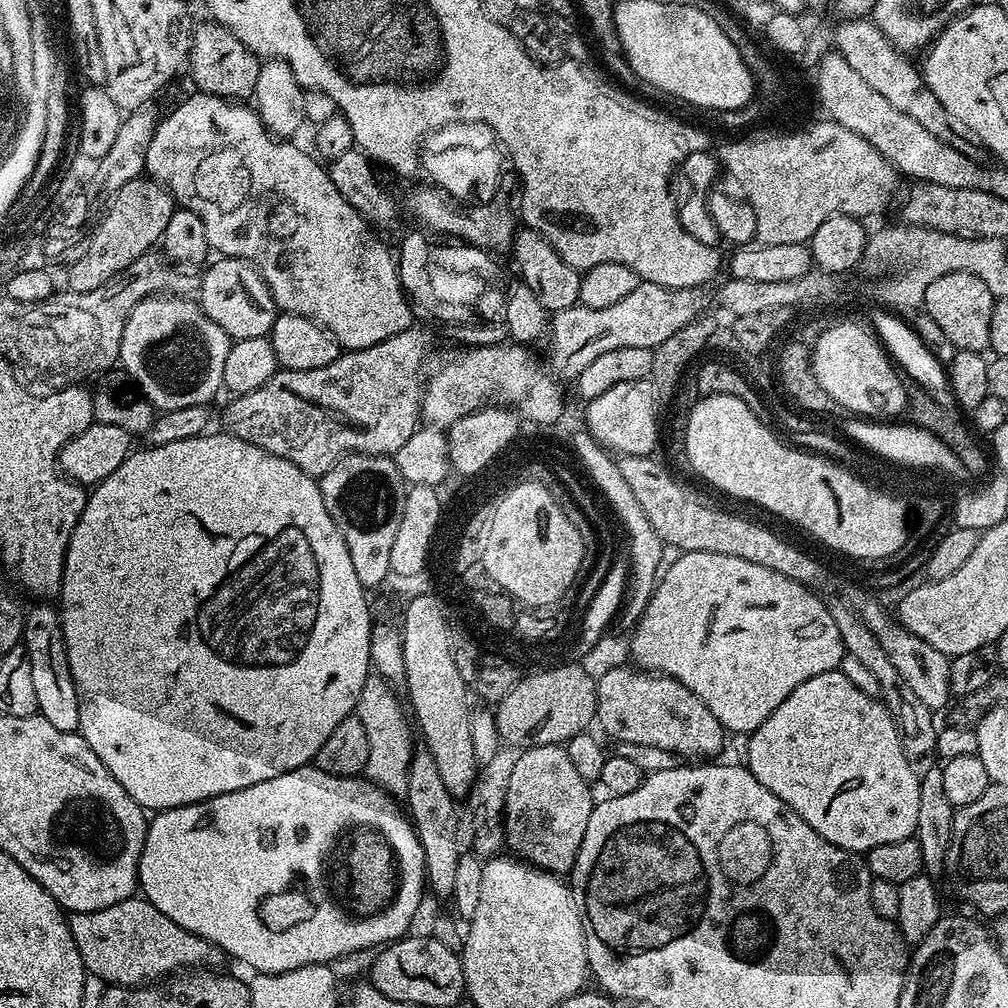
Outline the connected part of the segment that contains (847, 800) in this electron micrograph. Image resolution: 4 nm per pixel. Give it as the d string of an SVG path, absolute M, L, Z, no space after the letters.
M837 670L806 678L747 740L748 771L826 842L847 852L867 854L874 846L915 837L920 776L903 752L900 732L888 708L877 697L862 694L846 674Z

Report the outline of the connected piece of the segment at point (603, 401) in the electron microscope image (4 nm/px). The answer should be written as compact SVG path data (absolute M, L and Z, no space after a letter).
M651 379L618 382L618 386L610 386L610 390L583 405L586 430L609 453L652 456L660 440L660 403L661 397Z

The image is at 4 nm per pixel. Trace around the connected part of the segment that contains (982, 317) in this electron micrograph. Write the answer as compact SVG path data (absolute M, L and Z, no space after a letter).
M951 272L942 274L942 278L934 278L934 282L926 286L922 308L927 316L934 318L934 323L946 333L950 342L954 342L957 350L984 352L990 342L990 313L996 299L982 278L974 278L974 274L965 272Z

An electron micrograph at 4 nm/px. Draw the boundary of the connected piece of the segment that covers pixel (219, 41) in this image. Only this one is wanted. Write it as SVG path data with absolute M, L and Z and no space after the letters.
M215 22L197 23L188 45L187 71L192 71L195 87L212 96L222 96L225 100L243 101L254 93L254 82L258 82L258 70L262 60L248 49L228 28Z

